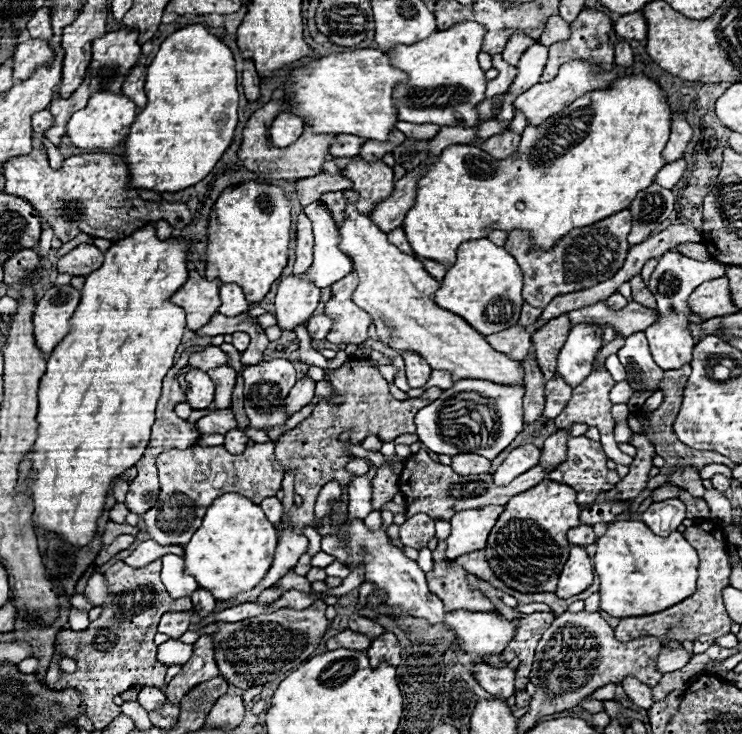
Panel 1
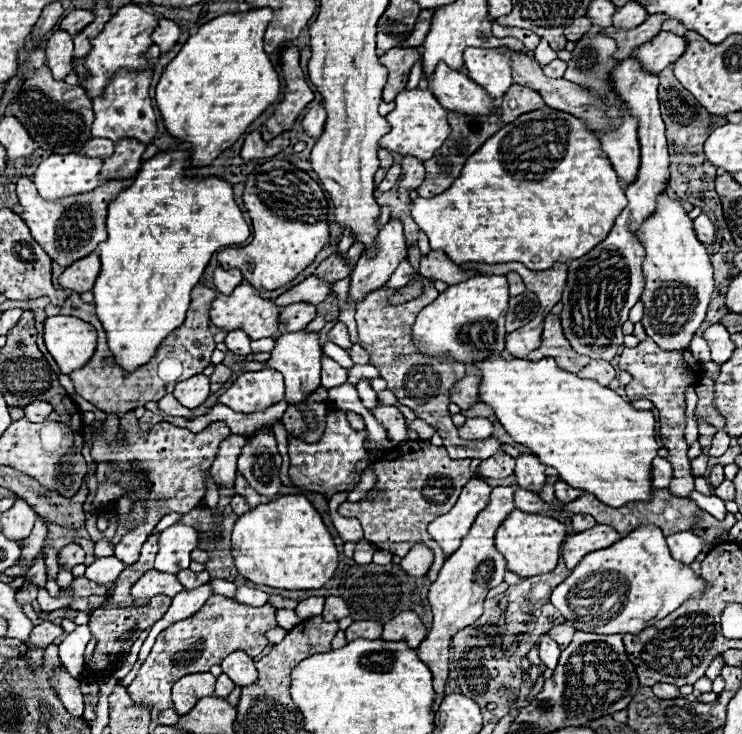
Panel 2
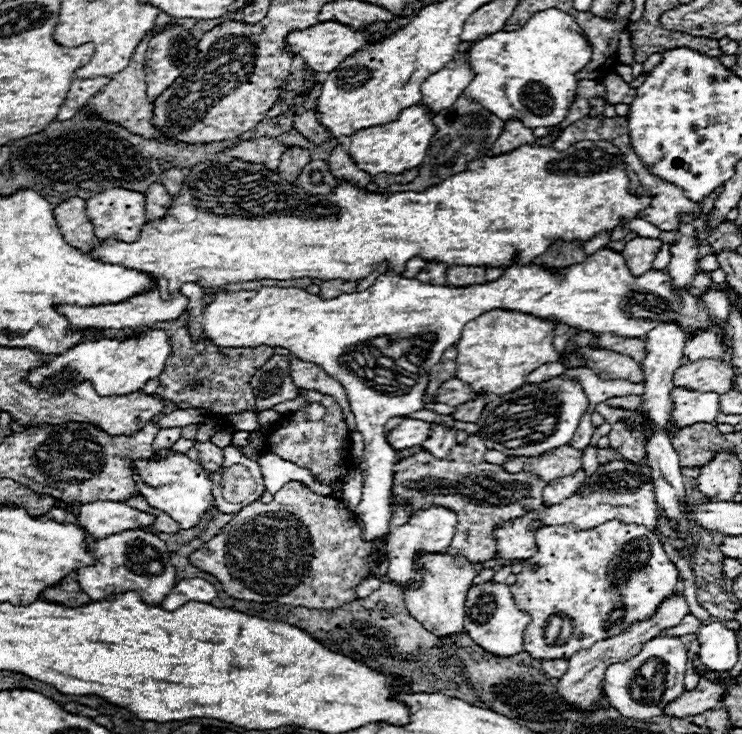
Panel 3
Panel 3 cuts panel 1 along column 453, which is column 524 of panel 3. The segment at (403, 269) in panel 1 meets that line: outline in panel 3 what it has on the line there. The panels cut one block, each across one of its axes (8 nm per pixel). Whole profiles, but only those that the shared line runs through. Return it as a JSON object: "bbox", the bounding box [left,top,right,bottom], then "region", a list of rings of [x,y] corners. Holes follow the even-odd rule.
{"bbox":[456,310,558,394],"region":[[[494,310],[482,314],[476,322],[464,328],[460,336],[458,356],[456,356],[456,378],[470,384],[474,390],[484,390],[486,394],[508,394],[522,386],[524,378],[542,364],[556,362],[558,352],[552,346],[554,320],[536,318],[532,314]]]}

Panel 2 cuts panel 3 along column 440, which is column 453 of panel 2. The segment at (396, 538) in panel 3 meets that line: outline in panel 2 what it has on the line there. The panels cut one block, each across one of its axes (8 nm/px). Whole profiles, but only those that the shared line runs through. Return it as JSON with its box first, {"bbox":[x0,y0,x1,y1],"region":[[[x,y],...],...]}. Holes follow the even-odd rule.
{"bbox":[428,478,492,556],"region":[[[472,478],[462,488],[462,494],[460,494],[456,506],[448,514],[442,514],[440,518],[436,518],[434,522],[428,524],[430,536],[442,546],[446,556],[450,556],[450,554],[454,554],[454,550],[458,550],[460,540],[470,530],[474,518],[488,504],[490,492],[492,492],[492,486],[488,486],[480,478]]]}

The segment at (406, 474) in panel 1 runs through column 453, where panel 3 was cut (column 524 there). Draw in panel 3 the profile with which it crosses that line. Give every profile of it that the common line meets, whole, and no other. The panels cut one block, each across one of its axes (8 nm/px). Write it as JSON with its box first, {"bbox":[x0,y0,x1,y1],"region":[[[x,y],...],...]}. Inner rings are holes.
{"bbox":[392,434,548,562],"region":[[[470,434],[464,444],[456,444],[448,458],[436,458],[426,450],[398,460],[394,464],[392,480],[392,512],[396,512],[398,502],[408,502],[410,512],[426,510],[430,506],[444,506],[456,510],[458,526],[452,544],[448,546],[450,556],[466,556],[470,562],[488,562],[494,556],[494,528],[522,518],[524,514],[536,510],[542,504],[542,490],[548,486],[546,480],[532,472],[510,474],[502,466],[488,464],[484,460],[486,446],[478,434]]]}

